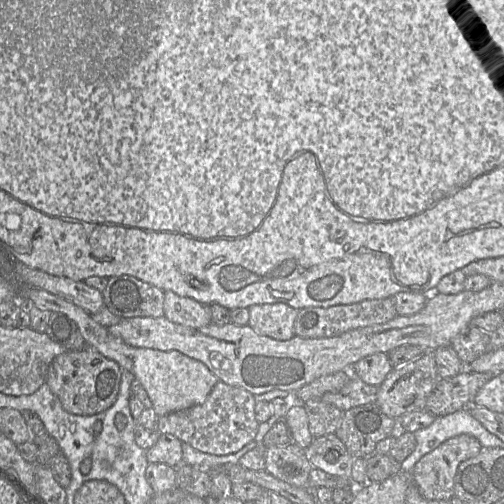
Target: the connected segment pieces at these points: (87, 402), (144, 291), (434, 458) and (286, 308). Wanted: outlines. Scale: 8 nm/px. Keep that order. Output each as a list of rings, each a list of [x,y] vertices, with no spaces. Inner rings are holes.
[[[85,347],[57,356],[49,366],[46,383],[68,413],[92,416],[108,410],[117,400],[123,369],[98,351]]]
[[[134,276],[109,277],[102,294],[107,308],[121,318],[164,316],[165,292]]]
[[[461,434],[452,437],[425,454],[411,471],[411,482],[428,500],[451,500],[454,496],[455,476],[459,465],[475,457],[481,450],[480,442],[473,436]]]
[[[283,302],[256,304],[248,309],[248,325],[258,334],[276,340],[289,340],[295,336],[297,309]]]

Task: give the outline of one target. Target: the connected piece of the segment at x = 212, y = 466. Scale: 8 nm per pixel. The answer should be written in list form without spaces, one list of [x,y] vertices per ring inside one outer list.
[[[251,441],[236,453],[218,456],[201,452],[188,443],[182,442],[182,463],[211,475],[215,470],[221,470],[220,468],[226,464],[237,464],[243,455],[256,446],[257,444]]]

